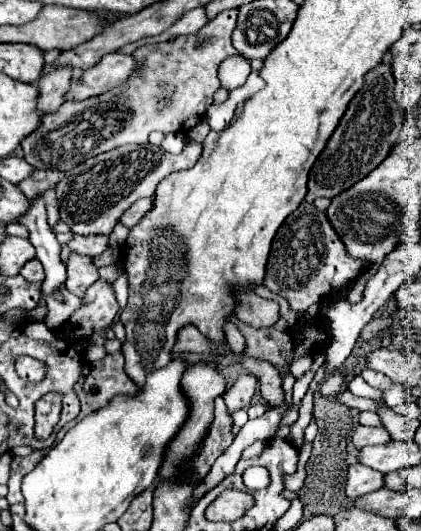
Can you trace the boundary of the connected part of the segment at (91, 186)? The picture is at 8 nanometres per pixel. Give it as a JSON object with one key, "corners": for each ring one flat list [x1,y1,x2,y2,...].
{"corners":[[196,140,186,142,180,154,162,152,160,146,120,146,110,152,98,154,74,170,68,170,56,186,56,196,60,202,60,220,70,226,76,234,110,234,116,226,120,214,128,210,138,198,152,196,158,182,172,172,192,168,202,154,202,146]]}

